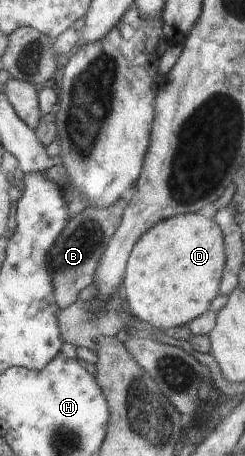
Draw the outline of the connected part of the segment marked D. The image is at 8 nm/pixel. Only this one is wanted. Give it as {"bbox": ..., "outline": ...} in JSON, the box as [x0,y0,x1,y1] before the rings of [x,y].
{"bbox":[123,213,225,329],"outline":[[[185,213],[153,225],[133,246],[123,275],[123,289],[129,313],[144,321],[148,329],[181,327],[209,310],[211,301],[219,294],[225,269],[225,241],[223,231],[211,218],[200,213]]]}

